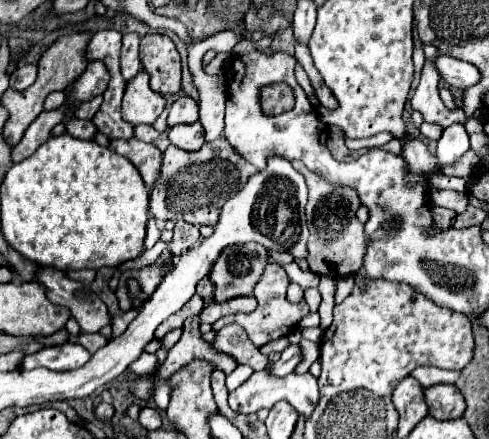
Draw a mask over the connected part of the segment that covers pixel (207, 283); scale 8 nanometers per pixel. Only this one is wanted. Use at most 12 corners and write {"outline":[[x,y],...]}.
{"outline":[[211,276],[197,284],[197,294],[205,300],[205,306],[213,304]]}

